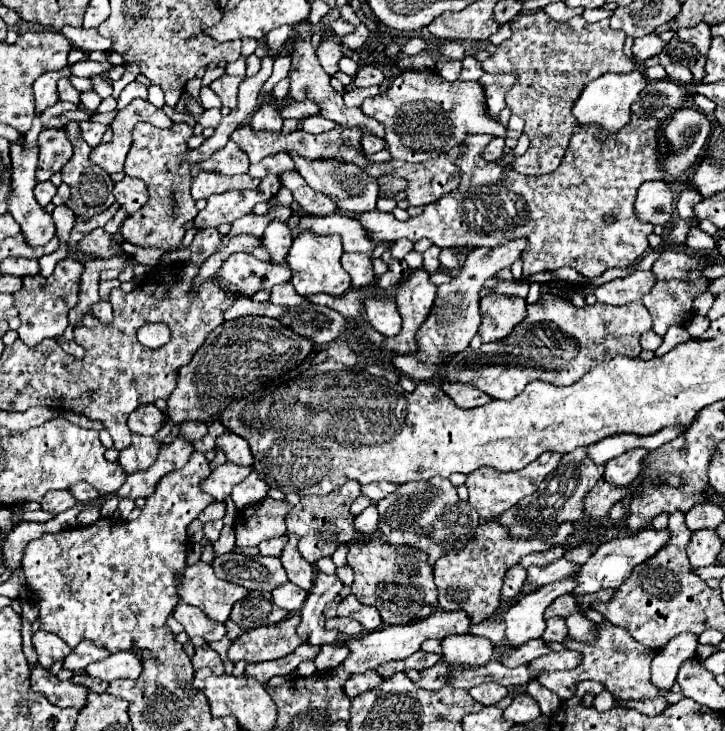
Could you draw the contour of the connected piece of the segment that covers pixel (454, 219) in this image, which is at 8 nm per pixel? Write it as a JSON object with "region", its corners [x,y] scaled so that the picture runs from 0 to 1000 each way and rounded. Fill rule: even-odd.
{"region":[[[872,156],[872,164],[861,175],[855,175],[850,186],[839,186],[839,200],[830,200],[830,197],[822,197],[822,189],[819,189],[822,181],[817,181],[817,175],[800,175],[797,170],[789,178],[786,197],[767,235],[737,241],[737,244],[720,241],[701,227],[690,227],[687,222],[665,219],[668,197],[673,197],[681,186],[643,186],[640,192],[643,205],[629,222],[634,230],[634,252],[629,263],[621,263],[618,268],[610,268],[607,274],[590,279],[579,295],[563,298],[560,304],[546,301],[541,290],[521,290],[521,287],[502,290],[488,298],[499,306],[508,326],[513,326],[516,331],[546,331],[549,326],[563,326],[568,331],[577,331],[579,326],[590,326],[607,339],[626,339],[626,337],[643,337],[643,334],[684,337],[706,326],[726,323],[728,331],[734,334],[734,342],[723,347],[723,378],[786,364],[808,380],[822,380],[822,378],[830,378],[839,367],[872,364],[894,342],[894,320],[902,317],[902,309],[888,306],[877,298],[874,271],[886,249],[913,246],[910,227],[916,213],[905,208],[908,172],[910,167],[905,161],[888,164]],[[836,295],[844,298],[844,306],[836,306]]]}

